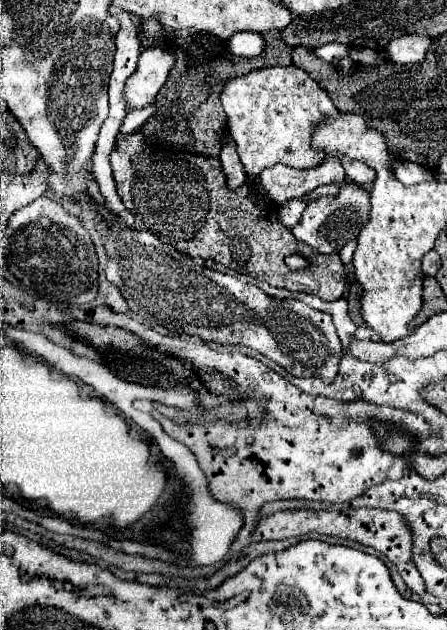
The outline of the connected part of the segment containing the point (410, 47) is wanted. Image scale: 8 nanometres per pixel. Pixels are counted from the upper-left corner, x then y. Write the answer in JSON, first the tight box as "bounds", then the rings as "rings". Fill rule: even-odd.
{"bounds":[387,37,429,63],"rings":[[[395,37],[395,41],[387,45],[387,55],[395,63],[421,63],[429,45],[429,37]]]}

